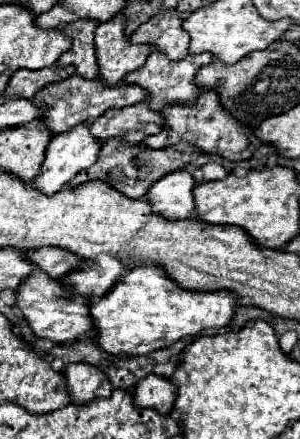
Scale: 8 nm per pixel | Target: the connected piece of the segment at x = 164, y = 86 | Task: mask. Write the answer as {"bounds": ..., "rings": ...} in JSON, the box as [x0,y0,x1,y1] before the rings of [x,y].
{"bounds":[124,51,216,111],"rings":[[[154,51],[146,65],[132,71],[130,75],[124,77],[126,83],[138,83],[140,87],[144,87],[148,93],[150,93],[150,109],[154,111],[160,111],[162,107],[166,105],[194,105],[198,101],[198,95],[202,91],[202,87],[196,83],[196,73],[200,67],[204,67],[206,63],[212,63],[216,57],[212,53],[202,53],[202,55],[188,55],[180,61],[170,61],[162,51]]]}

